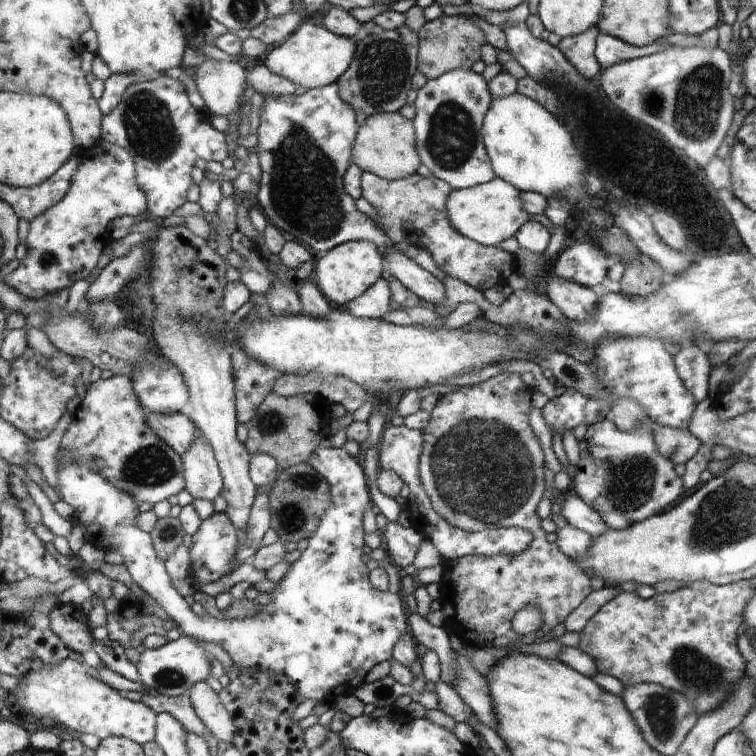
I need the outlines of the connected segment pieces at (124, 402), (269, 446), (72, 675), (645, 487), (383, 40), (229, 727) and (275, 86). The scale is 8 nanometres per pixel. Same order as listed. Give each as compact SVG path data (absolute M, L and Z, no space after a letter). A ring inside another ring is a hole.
M116 374L91 384L57 453L57 464L61 467L64 462L87 462L94 472L106 476L116 488L128 490L138 502L154 505L184 490L184 460L148 426L130 376Z
M270 390L248 423L246 450L249 450L250 454L272 456L282 469L307 463L314 448L322 442L322 438L330 436L330 422L333 418L331 404L330 399L324 395L302 393L278 396L274 390Z
M68 657L54 668L44 666L38 672L30 672L13 693L18 700L16 709L35 716L42 724L49 720L70 731L95 734L102 741L109 736L126 737L142 746L155 740L157 713L94 677L93 669L74 658Z
M610 419L596 422L588 427L582 440L579 440L579 454L574 487L570 490L591 506L610 529L624 530L646 521L650 516L658 515L660 510L670 508L672 502L676 502L684 492L682 478L678 478L674 472L674 463L658 450L655 434L646 426L626 432Z
M372 20L360 24L353 62L336 82L342 102L354 110L363 111L366 117L400 112L410 90L410 78L416 72L416 52L420 52L418 33L409 26L404 24L392 30L378 27Z
M204 681L196 682L188 694L194 712L200 717L204 726L218 740L232 744L235 731L234 722L232 722L230 714L224 708L218 693Z
M264 65L254 66L248 70L246 84L254 89L254 92L274 94L274 96L286 96L290 93L299 93L299 90L290 80L273 74Z

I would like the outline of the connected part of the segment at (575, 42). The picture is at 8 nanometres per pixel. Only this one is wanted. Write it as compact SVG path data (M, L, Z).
M592 27L584 34L561 38L558 43L560 52L566 60L577 68L586 79L594 78L601 72L601 66L595 57L595 44L599 28Z

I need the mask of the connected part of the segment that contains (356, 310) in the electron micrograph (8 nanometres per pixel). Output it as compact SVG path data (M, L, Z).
M382 278L372 289L348 302L348 311L356 318L382 319L390 310L390 284Z

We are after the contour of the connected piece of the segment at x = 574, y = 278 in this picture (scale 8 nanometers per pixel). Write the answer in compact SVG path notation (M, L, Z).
M575 242L558 256L556 277L587 287L602 284L609 272L605 258L604 250L595 242Z

